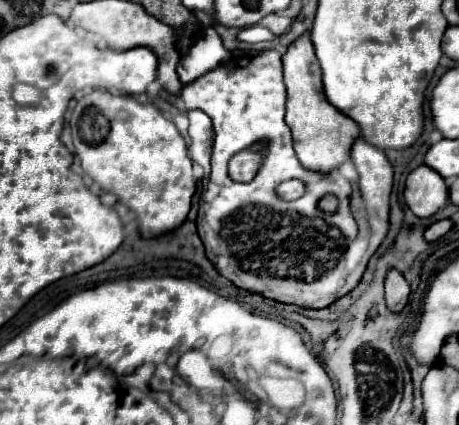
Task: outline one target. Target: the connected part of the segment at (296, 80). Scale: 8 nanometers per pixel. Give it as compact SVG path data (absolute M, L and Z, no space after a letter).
M308 32L288 46L288 50L282 56L282 66L284 66L284 84L288 92L286 124L292 130L298 160L302 162L304 168L326 174L348 160L350 144L354 144L354 140L360 136L360 128L354 120L350 120L350 116L342 114L328 102L322 86L322 70Z

